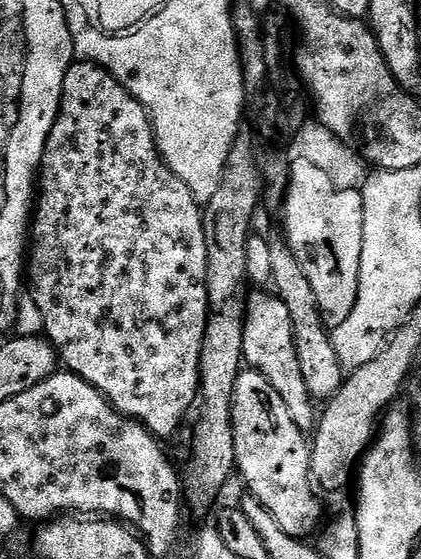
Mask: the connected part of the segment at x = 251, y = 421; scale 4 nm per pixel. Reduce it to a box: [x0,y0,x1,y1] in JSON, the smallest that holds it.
[231,368,323,539]

